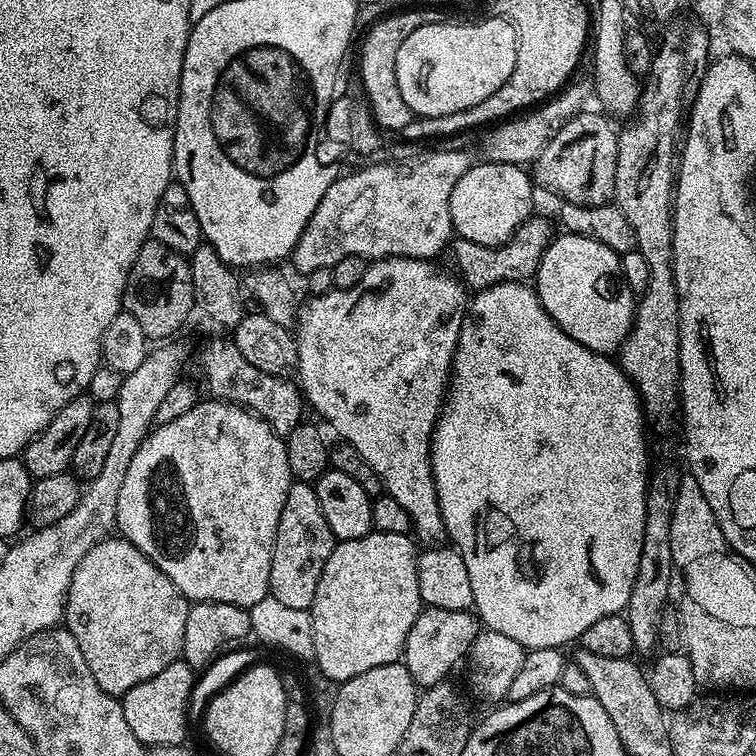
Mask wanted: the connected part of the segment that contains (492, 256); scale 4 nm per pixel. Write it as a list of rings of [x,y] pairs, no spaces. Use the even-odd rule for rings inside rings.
[[[538,216],[529,217],[529,220],[519,227],[507,244],[500,244],[498,247],[478,246],[469,239],[457,237],[450,246],[455,266],[453,269],[459,279],[474,292],[488,289],[502,282],[526,282],[535,277],[541,256],[551,239],[549,222]]]

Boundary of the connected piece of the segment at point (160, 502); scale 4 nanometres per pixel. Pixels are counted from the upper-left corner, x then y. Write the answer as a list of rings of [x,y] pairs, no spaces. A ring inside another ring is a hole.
[[[204,398],[197,402],[193,408],[186,410],[186,414],[174,418],[174,422],[166,422],[165,424],[156,424],[148,433],[147,438],[142,442],[142,446],[138,446],[138,454],[134,454],[134,458],[130,458],[130,470],[126,470],[126,478],[122,481],[122,490],[118,490],[118,498],[116,499],[116,522],[115,527],[120,528],[119,535],[123,539],[128,540],[138,550],[142,550],[142,554],[146,554],[146,558],[150,558],[154,562],[154,566],[158,566],[158,570],[162,570],[170,578],[170,582],[174,582],[174,586],[178,586],[178,590],[183,594],[189,602],[199,602],[201,600],[209,600],[210,602],[226,602],[233,604],[239,608],[253,608],[258,602],[262,602],[262,598],[270,595],[268,587],[270,586],[270,562],[272,561],[272,551],[274,550],[274,538],[278,530],[278,518],[282,518],[282,506],[286,506],[286,494],[290,490],[290,486],[294,482],[292,471],[290,470],[290,462],[286,458],[286,446],[284,445],[285,437],[279,432],[275,432],[273,428],[265,421],[260,419],[254,412],[249,412],[247,408],[241,408],[238,404],[229,404],[226,400],[218,400],[215,398]]]

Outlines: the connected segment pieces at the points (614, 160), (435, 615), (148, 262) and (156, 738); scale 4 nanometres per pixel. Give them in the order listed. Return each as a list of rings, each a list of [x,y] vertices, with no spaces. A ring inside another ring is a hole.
[[[581,110],[577,116],[571,116],[550,138],[546,150],[534,161],[534,180],[537,185],[549,188],[561,201],[582,206],[602,206],[615,201],[614,174],[618,166],[618,135],[612,129],[613,121],[599,111]]]
[[[425,607],[410,626],[410,634],[406,634],[406,646],[402,663],[406,670],[410,670],[410,678],[421,689],[432,687],[434,684],[447,681],[448,671],[456,663],[463,661],[471,650],[475,638],[482,631],[482,625],[471,611],[462,610],[438,610]]]
[[[149,238],[142,250],[138,250],[138,258],[134,258],[134,266],[124,287],[123,311],[138,320],[148,338],[160,342],[163,336],[174,335],[187,322],[188,315],[194,312],[195,302],[189,257]]]
[[[177,659],[166,670],[154,674],[154,678],[146,678],[146,682],[138,682],[122,698],[126,722],[138,742],[148,748],[154,746],[174,746],[183,744],[189,738],[188,722],[190,715],[188,703],[192,699],[194,685],[194,669]]]

